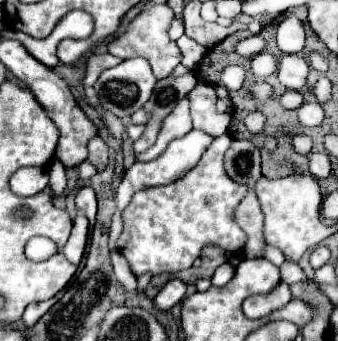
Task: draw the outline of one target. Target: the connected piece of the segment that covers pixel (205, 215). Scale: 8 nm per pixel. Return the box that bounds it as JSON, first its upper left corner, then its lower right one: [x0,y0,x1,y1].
[119,134,247,276]

